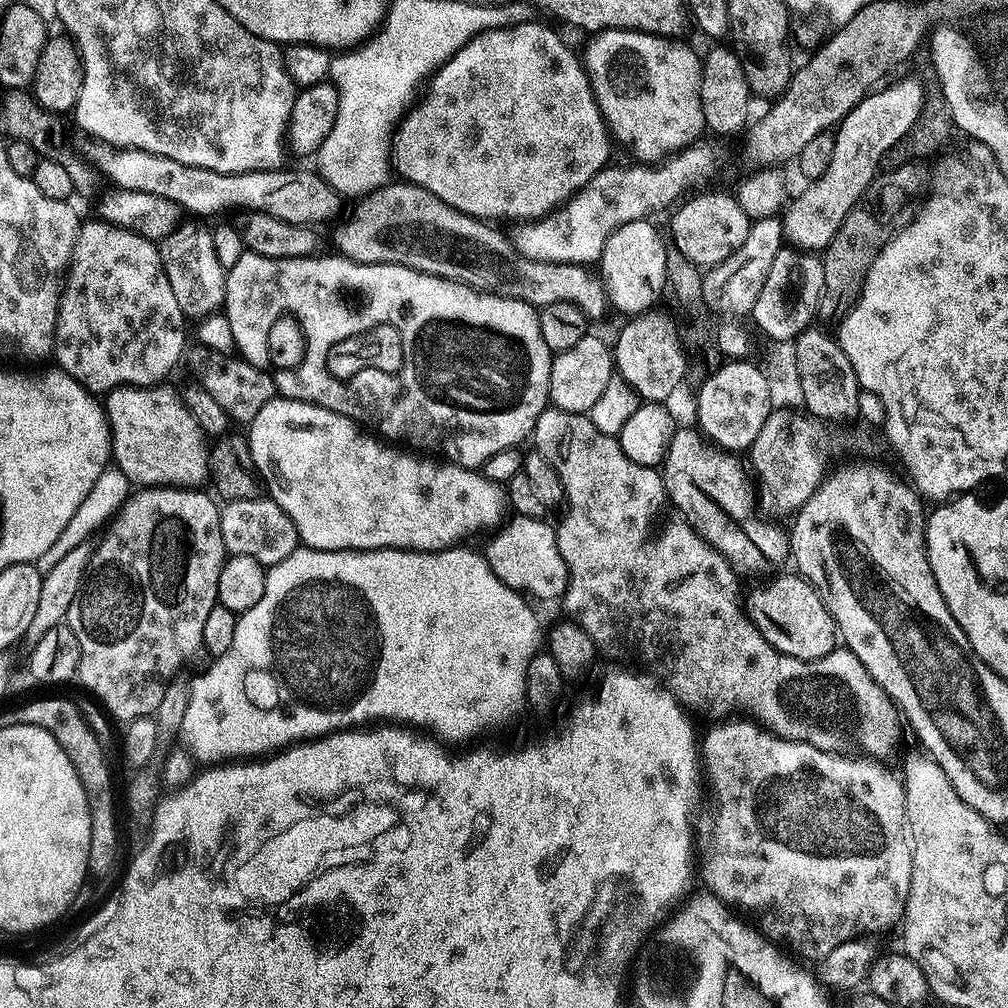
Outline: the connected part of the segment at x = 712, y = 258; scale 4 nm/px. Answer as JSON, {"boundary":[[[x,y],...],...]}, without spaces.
{"boundary":[[[701,191],[699,194],[692,194],[687,197],[671,213],[672,236],[670,232],[670,244],[673,249],[680,251],[690,263],[701,270],[712,268],[721,264],[742,242],[746,242],[749,219],[738,206],[735,195],[724,192]]]}

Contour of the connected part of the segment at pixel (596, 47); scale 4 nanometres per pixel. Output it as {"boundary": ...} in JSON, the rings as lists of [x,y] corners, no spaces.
{"boundary":[[[605,28],[589,40],[592,41],[585,46],[584,52],[582,48],[582,59],[592,77],[592,92],[615,143],[619,147],[621,144],[632,155],[633,161],[656,164],[705,135],[704,107],[700,97],[702,56],[699,51],[696,53],[690,45],[683,44],[683,39],[655,36],[630,28]]]}

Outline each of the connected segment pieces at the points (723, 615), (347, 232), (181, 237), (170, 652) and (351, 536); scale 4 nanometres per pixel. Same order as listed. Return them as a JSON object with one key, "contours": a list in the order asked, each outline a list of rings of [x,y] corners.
{"contours":[[[[549,406],[538,418],[536,429],[532,431],[530,440],[531,443],[536,443],[533,444],[535,451],[540,452],[546,462],[557,471],[558,478],[564,487],[562,508],[564,517],[561,518],[560,524],[555,525],[556,545],[566,562],[568,571],[568,585],[562,597],[562,605],[564,604],[565,610],[568,611],[565,613],[575,620],[578,626],[582,626],[582,630],[586,630],[586,634],[590,634],[590,638],[596,645],[633,644],[640,651],[642,659],[649,660],[654,667],[660,668],[659,675],[666,681],[667,687],[671,688],[677,699],[689,709],[697,708],[700,712],[713,712],[716,718],[720,718],[725,714],[735,713],[732,712],[735,708],[746,708],[753,712],[753,714],[751,713],[753,717],[759,716],[756,718],[769,731],[784,737],[785,740],[801,740],[803,744],[822,748],[827,752],[840,750],[846,746],[844,736],[836,738],[836,740],[832,738],[836,734],[836,724],[838,724],[836,720],[846,714],[848,702],[856,704],[858,698],[862,698],[862,704],[864,704],[864,698],[870,696],[870,692],[874,692],[874,696],[876,696],[876,687],[878,686],[878,682],[874,682],[874,678],[870,678],[870,674],[862,666],[862,662],[858,662],[858,658],[849,648],[837,646],[832,649],[830,654],[817,660],[790,658],[786,654],[774,650],[774,646],[770,646],[770,642],[766,642],[766,638],[762,638],[762,634],[754,627],[738,600],[736,604],[736,595],[740,592],[739,586],[736,585],[737,569],[729,564],[721,552],[714,550],[714,546],[707,544],[688,525],[688,521],[672,507],[672,501],[669,500],[664,489],[663,475],[655,468],[638,466],[638,462],[630,462],[630,458],[626,458],[626,454],[622,454],[619,439],[610,434],[602,434],[602,430],[598,430],[598,426],[594,426],[591,415],[582,412],[567,412],[561,408]]],[[[389,182],[374,190],[368,196],[359,197],[352,216],[348,216],[332,232],[336,243],[335,251],[355,264],[401,264],[443,280],[453,280],[455,284],[465,284],[479,292],[489,292],[495,296],[505,296],[511,300],[521,300],[539,310],[554,302],[570,302],[582,310],[589,321],[596,319],[610,308],[610,299],[604,290],[604,281],[591,267],[583,264],[555,264],[542,260],[531,260],[516,249],[515,243],[499,232],[499,227],[491,223],[475,220],[472,216],[446,206],[442,198],[434,198],[426,190],[407,182]]],[[[200,220],[189,221],[183,221],[158,247],[163,268],[181,310],[188,318],[199,318],[223,307],[227,273],[215,257],[212,228]]],[[[148,486],[129,497],[115,520],[111,523],[108,538],[94,554],[94,567],[84,581],[76,601],[68,611],[66,623],[74,630],[74,638],[78,638],[80,647],[80,670],[78,684],[88,692],[93,692],[100,699],[100,704],[116,720],[127,722],[140,716],[152,716],[158,710],[158,702],[162,702],[162,694],[166,694],[166,686],[181,671],[180,668],[192,655],[202,648],[202,629],[206,627],[206,617],[218,603],[218,574],[222,574],[222,566],[226,559],[222,542],[222,526],[220,525],[219,503],[215,504],[206,493],[192,486]]],[[[287,398],[271,400],[258,410],[247,428],[250,454],[260,472],[263,487],[294,522],[303,547],[343,552],[366,552],[377,548],[440,552],[459,545],[463,536],[479,528],[493,529],[505,519],[505,489],[487,480],[483,471],[401,450],[369,434],[355,420],[317,404]]]]}

